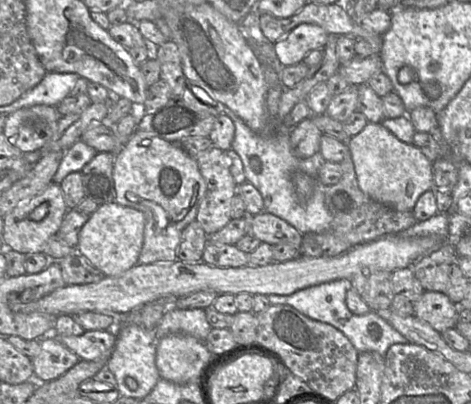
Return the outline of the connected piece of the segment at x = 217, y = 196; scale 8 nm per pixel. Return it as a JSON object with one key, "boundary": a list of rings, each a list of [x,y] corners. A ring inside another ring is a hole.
{"boundary":[[[212,146],[195,158],[206,182],[206,194],[199,206],[196,220],[209,235],[221,230],[232,220],[232,199],[236,183],[225,151]]]}

